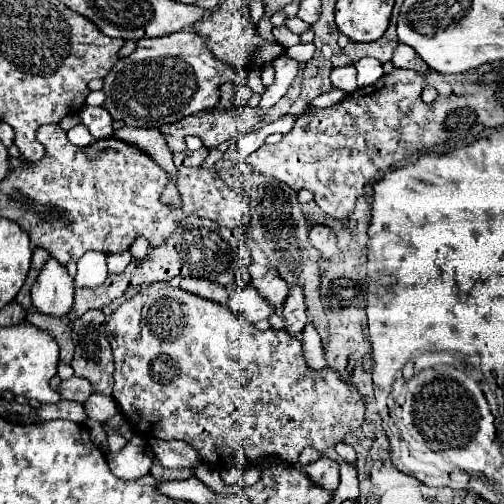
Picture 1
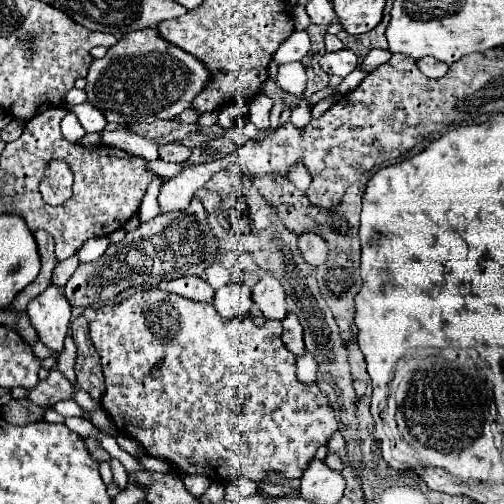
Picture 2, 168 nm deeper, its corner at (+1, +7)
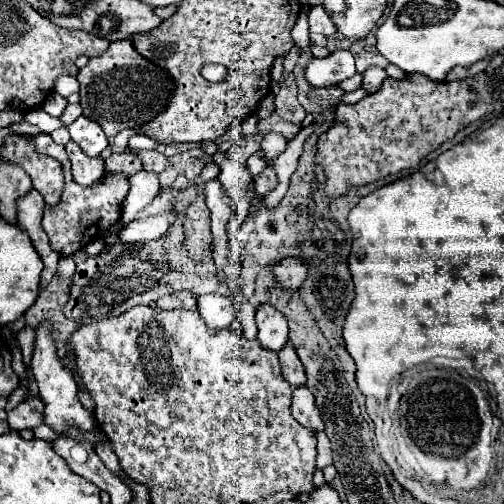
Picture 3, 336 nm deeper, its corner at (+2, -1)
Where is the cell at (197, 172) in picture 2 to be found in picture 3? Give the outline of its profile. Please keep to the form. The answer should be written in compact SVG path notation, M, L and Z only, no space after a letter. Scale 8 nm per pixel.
M168 210L160 216L130 222L128 226L124 226L118 232L118 238L122 240L120 244L136 244L136 242L146 242L146 240L156 240L170 228L172 222L174 222L174 212L172 210Z

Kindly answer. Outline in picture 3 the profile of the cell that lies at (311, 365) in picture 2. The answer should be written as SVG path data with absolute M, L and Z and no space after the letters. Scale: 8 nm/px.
M306 386L294 388L294 400L292 400L292 414L296 420L306 426L312 432L324 430L322 418L318 416L318 408L314 404L314 396L310 396L310 390Z

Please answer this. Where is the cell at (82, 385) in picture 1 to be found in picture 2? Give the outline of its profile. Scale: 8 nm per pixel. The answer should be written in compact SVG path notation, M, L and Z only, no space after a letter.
M57 368L51 370L47 380L41 380L33 390L29 390L29 400L33 400L35 404L43 404L53 406L59 400L69 400L75 394L75 386L73 382L69 382Z

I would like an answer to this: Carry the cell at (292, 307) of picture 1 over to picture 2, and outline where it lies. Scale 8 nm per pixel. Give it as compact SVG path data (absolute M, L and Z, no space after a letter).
M291 312L283 318L283 336L281 336L281 340L295 356L301 356L305 352L303 326L299 324L299 318Z

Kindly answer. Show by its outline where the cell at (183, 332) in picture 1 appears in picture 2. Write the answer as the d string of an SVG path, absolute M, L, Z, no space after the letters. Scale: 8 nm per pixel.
M149 288L143 292L133 294L131 298L123 300L121 304L115 306L101 306L97 310L97 318L89 322L89 338L95 344L95 348L101 354L101 364L103 364L103 374L105 374L105 384L107 390L101 398L103 410L109 412L113 424L135 438L143 450L149 456L157 456L163 460L171 460L171 464L185 474L205 474L207 478L213 478L213 482L229 482L239 476L247 476L253 482L261 482L267 470L277 470L287 478L299 478L303 468L307 468L309 460L315 456L319 446L325 446L335 430L339 430L339 422L335 420L333 408L329 404L327 394L317 386L317 382L303 384L299 382L295 370L295 360L297 356L285 348L281 342L281 322L279 320L267 320L263 326L255 326L249 316L245 318L235 318L235 320L223 320L219 312L213 308L213 304L205 302L193 302L183 296L175 296L173 292L163 292L159 288Z

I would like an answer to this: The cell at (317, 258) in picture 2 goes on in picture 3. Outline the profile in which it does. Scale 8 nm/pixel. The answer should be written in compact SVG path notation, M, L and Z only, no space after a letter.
M286 258L272 268L272 274L282 288L296 290L302 286L302 280L306 278L306 266L298 258Z

